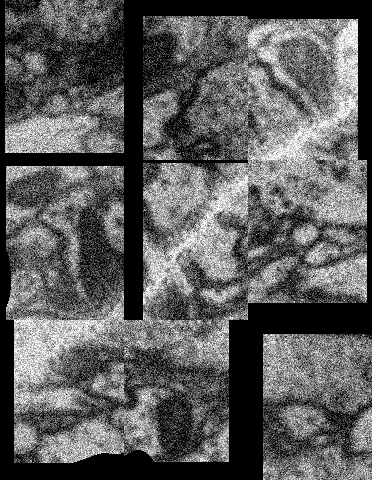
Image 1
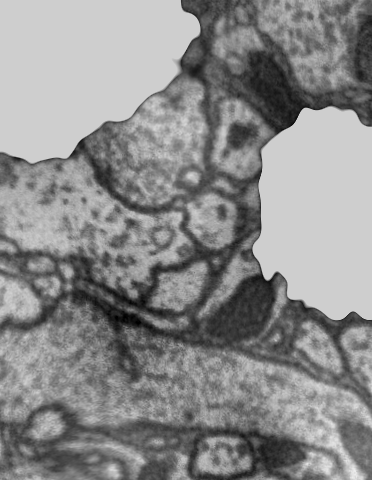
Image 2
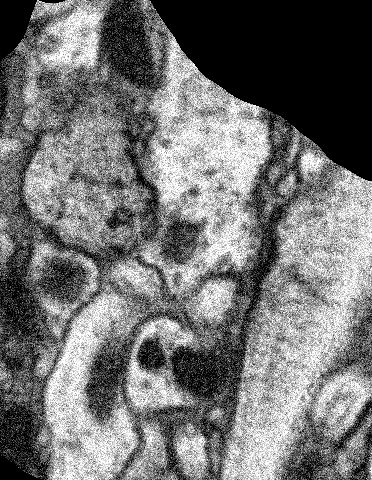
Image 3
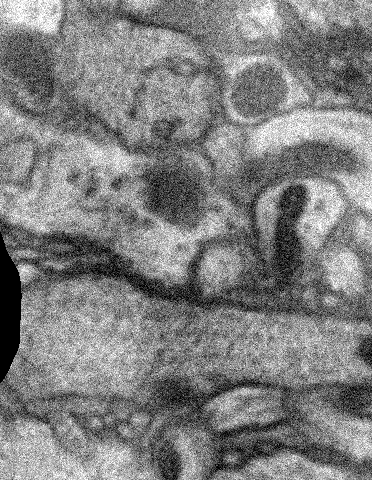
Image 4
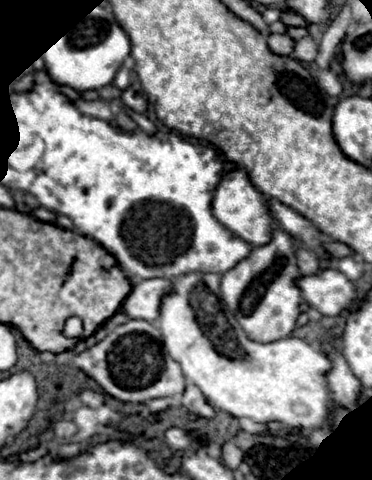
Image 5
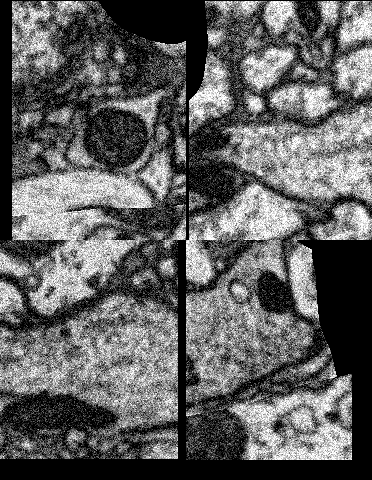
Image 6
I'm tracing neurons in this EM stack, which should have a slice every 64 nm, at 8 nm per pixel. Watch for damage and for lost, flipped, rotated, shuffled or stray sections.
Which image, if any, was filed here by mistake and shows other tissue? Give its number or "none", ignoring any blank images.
none

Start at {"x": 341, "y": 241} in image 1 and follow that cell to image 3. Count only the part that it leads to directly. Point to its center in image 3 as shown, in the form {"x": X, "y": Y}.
{"x": 274, "y": 173}

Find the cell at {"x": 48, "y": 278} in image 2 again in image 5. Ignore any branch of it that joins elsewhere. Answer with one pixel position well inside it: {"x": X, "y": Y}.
{"x": 136, "y": 100}

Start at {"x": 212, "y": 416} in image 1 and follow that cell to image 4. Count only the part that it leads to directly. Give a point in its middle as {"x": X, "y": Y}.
{"x": 123, "y": 431}

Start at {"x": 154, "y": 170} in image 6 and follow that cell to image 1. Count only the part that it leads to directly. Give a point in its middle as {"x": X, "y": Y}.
{"x": 176, "y": 190}

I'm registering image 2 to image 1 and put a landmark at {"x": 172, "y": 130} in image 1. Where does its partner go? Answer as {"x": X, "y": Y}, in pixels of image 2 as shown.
{"x": 227, "y": 158}

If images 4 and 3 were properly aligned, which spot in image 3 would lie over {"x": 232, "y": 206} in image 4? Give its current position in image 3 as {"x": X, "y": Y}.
{"x": 170, "y": 294}

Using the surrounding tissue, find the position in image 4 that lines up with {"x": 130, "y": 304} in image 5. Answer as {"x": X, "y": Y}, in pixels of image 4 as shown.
{"x": 210, "y": 124}

